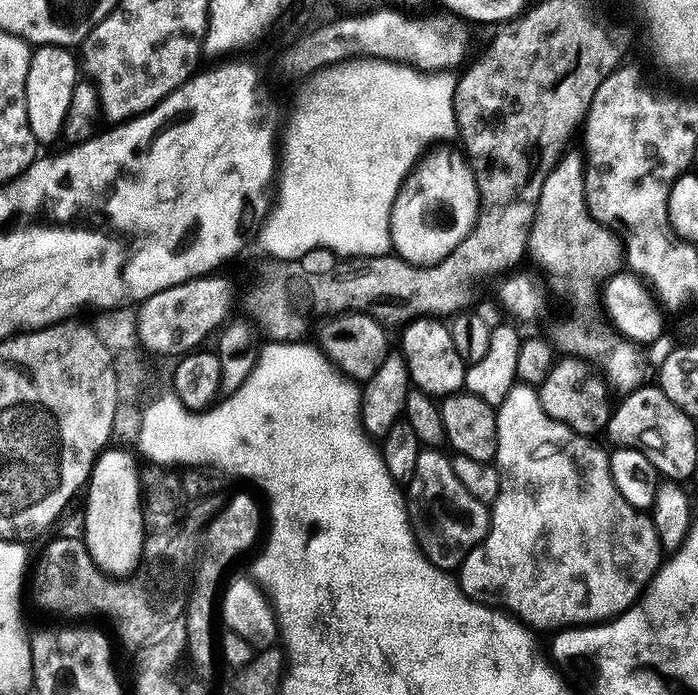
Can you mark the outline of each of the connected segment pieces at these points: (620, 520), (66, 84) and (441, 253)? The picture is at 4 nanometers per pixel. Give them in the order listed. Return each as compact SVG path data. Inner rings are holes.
M515 383L506 394L506 398L496 408L496 429L498 442L496 443L495 467L499 469L500 488L496 491L495 500L490 504L490 523L488 535L479 546L467 549L468 557L460 564L458 579L460 588L473 600L478 600L507 610L517 620L528 625L533 630L552 628L563 630L569 626L587 626L607 622L625 612L640 599L648 581L656 574L656 569L662 560L662 547L659 535L653 524L653 517L647 511L630 506L626 498L618 494L608 472L608 452L600 449L589 437L579 436L574 429L550 418L546 410L542 410L539 391L531 384Z
M41 44L30 58L30 70L26 74L26 114L30 118L30 130L41 145L61 139L66 109L70 106L70 94L74 94L74 86L78 83L78 60L73 53L72 57L68 52L71 51L59 44Z
M434 146L416 160L408 176L405 177L396 197L388 218L388 229L392 239L391 251L401 256L406 262L427 266L442 262L457 246L463 242L474 225L476 215L480 212L480 191L476 185L476 175L472 173L463 151L456 152L452 146Z

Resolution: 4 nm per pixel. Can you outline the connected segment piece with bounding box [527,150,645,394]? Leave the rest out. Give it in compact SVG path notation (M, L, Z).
M565 151L560 161L556 163L555 168L546 178L546 182L542 182L542 190L536 203L536 213L532 219L532 228L528 232L527 255L530 260L532 256L533 262L548 275L549 286L557 288L564 295L565 302L572 307L572 316L558 321L553 326L552 336L550 335L551 343L559 351L560 348L564 351L561 353L587 362L593 369L598 370L609 389L617 388L620 394L627 394L645 383L645 349L636 341L621 336L611 323L606 322L601 309L598 307L598 293L601 291L602 285L617 275L625 263L624 245L613 229L609 228L607 224L599 224L588 213L586 198L584 197L584 157L579 151L572 151Z

